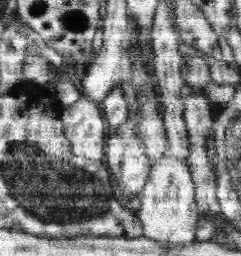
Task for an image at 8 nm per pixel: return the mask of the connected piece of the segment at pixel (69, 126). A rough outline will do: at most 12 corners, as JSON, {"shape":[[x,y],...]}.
{"shape":[[84,97],[61,109],[71,152],[105,157],[102,106]]}

